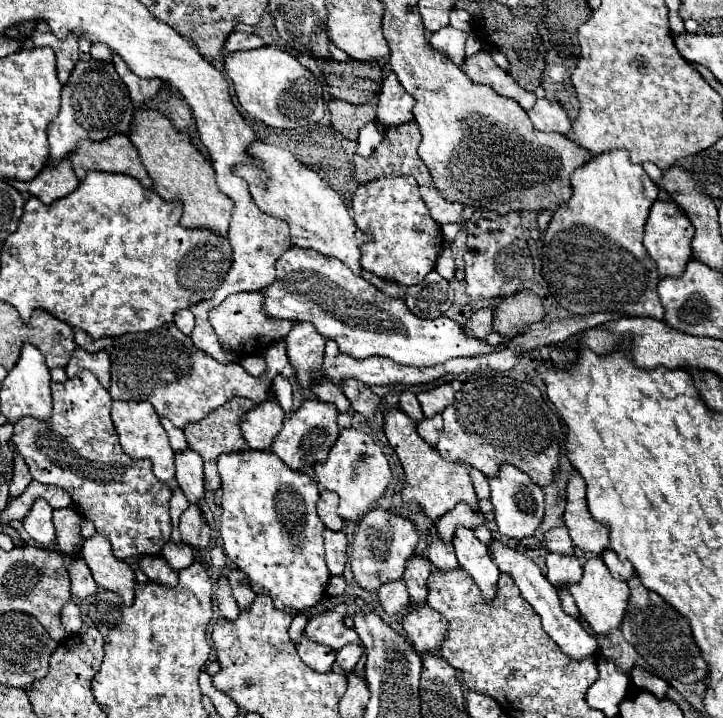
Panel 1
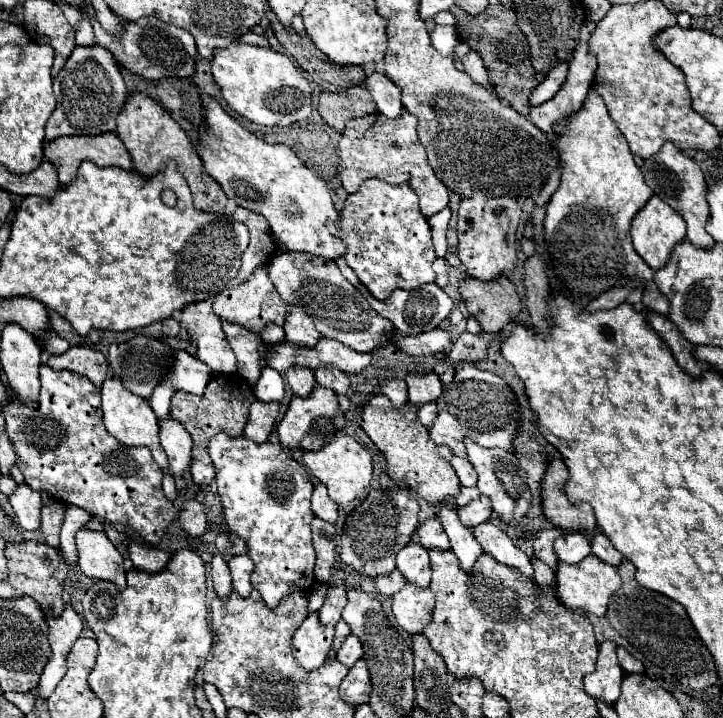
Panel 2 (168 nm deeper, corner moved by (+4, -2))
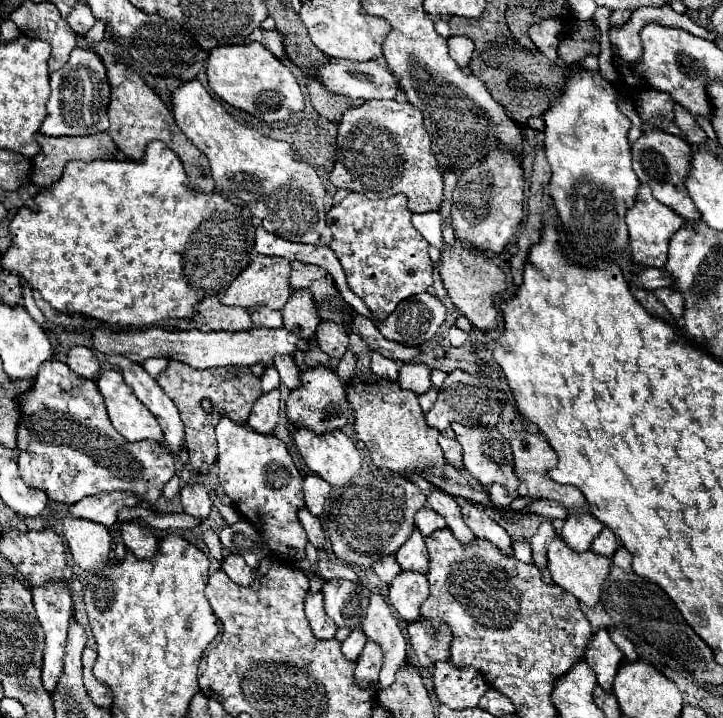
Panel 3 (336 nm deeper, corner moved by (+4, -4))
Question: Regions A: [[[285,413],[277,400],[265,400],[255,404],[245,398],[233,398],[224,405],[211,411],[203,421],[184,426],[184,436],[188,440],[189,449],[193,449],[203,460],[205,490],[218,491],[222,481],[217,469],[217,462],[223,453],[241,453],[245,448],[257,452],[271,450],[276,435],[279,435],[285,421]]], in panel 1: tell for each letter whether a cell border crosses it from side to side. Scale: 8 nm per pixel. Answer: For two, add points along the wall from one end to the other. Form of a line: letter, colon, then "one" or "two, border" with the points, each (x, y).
A: two, border (256, 405), (240, 418), (238, 424), (247, 447)

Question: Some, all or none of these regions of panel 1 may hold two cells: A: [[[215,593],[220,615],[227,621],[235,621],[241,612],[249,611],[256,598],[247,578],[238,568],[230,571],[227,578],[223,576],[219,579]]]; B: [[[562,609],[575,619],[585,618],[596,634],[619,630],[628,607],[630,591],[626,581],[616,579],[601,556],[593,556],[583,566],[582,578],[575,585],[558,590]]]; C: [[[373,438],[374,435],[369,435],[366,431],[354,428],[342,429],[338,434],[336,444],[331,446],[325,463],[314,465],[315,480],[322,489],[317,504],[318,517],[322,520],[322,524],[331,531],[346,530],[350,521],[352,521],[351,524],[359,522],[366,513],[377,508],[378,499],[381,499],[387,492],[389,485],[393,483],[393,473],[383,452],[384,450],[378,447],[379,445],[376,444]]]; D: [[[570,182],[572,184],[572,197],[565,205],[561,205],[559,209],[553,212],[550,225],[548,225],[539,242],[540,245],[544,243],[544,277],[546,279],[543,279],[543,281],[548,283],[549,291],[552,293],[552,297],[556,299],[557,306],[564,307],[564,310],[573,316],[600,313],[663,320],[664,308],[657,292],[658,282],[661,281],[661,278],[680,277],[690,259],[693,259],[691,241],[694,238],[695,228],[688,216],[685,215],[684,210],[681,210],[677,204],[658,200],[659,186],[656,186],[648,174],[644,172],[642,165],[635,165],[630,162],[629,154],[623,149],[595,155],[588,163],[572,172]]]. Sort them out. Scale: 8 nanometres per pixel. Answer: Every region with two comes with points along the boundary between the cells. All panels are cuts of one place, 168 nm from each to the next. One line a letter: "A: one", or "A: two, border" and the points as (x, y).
A: two, border (227, 577), (231, 593), (237, 607), (241, 611)
B: two, border (567, 588), (574, 602), (582, 616)
C: two, border (322, 490), (330, 490), (338, 498), (336, 512), (347, 523)
D: two, border (657, 199), (649, 209), (642, 243), (655, 263), (660, 278)

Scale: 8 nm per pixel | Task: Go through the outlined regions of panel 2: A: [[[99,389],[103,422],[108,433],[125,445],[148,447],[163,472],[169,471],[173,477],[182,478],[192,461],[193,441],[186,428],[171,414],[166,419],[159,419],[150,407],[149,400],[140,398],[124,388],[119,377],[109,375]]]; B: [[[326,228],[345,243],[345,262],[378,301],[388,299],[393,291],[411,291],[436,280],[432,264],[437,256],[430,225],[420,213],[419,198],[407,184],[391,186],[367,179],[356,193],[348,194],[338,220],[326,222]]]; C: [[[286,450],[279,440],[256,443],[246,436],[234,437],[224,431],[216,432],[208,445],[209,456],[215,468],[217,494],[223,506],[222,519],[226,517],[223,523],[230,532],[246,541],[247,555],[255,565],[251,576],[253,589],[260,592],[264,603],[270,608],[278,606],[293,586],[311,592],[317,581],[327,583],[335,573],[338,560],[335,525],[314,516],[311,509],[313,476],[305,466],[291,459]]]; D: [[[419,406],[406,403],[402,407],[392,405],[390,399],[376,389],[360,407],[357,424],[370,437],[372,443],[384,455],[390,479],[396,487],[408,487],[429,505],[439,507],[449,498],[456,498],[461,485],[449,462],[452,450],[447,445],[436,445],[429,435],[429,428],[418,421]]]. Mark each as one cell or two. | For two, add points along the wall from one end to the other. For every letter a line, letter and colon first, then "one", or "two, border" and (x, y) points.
A: two, border (159, 419), (157, 421), (158, 439), (168, 461), (168, 470)
B: one
C: two, border (314, 516), (309, 524), (315, 554), (313, 572), (317, 580)
D: one

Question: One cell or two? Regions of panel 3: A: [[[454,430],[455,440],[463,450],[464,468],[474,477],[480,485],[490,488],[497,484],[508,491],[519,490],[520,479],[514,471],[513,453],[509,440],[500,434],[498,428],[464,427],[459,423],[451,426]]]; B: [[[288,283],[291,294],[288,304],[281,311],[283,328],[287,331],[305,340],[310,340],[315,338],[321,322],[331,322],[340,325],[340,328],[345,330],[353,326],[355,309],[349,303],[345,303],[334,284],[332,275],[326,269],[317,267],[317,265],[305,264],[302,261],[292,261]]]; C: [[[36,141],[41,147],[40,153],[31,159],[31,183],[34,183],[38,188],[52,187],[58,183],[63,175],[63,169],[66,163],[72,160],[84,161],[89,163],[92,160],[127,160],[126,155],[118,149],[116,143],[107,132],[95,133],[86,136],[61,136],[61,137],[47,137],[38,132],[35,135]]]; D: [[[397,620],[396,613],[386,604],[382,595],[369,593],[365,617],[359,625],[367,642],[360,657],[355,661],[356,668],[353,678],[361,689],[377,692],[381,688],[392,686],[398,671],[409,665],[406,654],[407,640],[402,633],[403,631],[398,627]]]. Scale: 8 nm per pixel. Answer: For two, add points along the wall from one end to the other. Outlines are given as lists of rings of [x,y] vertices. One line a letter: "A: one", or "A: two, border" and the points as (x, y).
A: one
B: two, border (291, 292), (293, 290), (306, 289), (311, 295), (315, 311), (321, 321)
C: one
D: two, border (367, 640), (375, 643), (381, 651), (382, 664), (378, 674), (378, 684), (381, 687)

